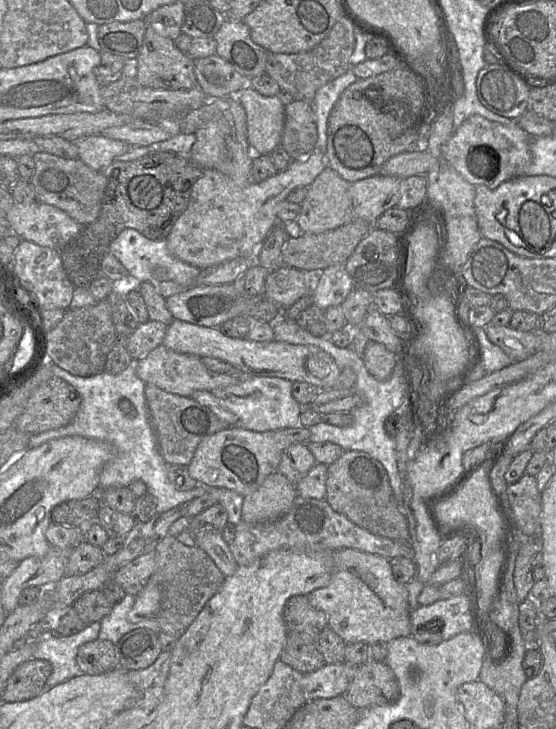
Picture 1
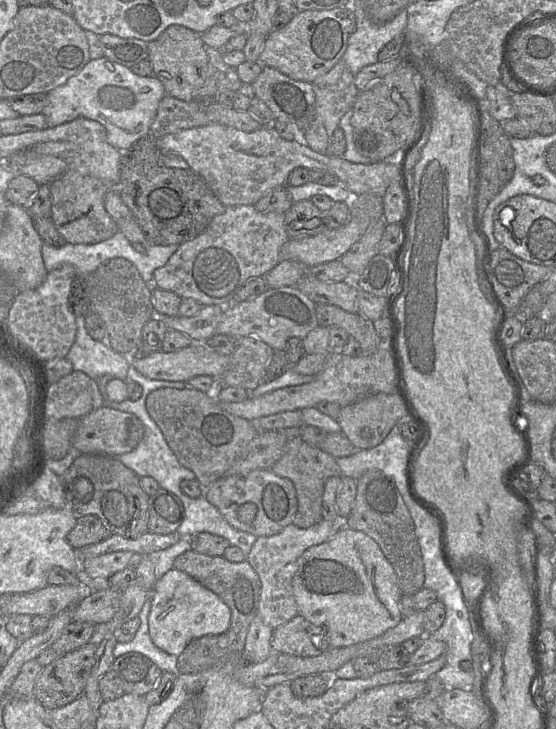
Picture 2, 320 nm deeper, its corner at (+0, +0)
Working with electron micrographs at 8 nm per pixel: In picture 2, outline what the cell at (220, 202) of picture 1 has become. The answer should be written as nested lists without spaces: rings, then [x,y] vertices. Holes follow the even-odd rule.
[[[254,205],[226,206],[222,214],[215,216],[207,228],[192,240],[181,243],[167,263],[154,270],[155,287],[172,291],[181,298],[191,298],[201,306],[227,306],[236,293],[249,280],[265,276],[280,261],[280,252],[289,240],[285,228],[285,213],[258,211]]]

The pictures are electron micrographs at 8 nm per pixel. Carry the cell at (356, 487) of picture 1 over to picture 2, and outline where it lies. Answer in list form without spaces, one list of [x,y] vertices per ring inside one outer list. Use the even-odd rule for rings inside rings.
[[[370,470],[356,480],[357,492],[345,525],[371,537],[393,567],[401,594],[413,596],[425,580],[422,545],[414,522],[394,482],[379,470]]]

